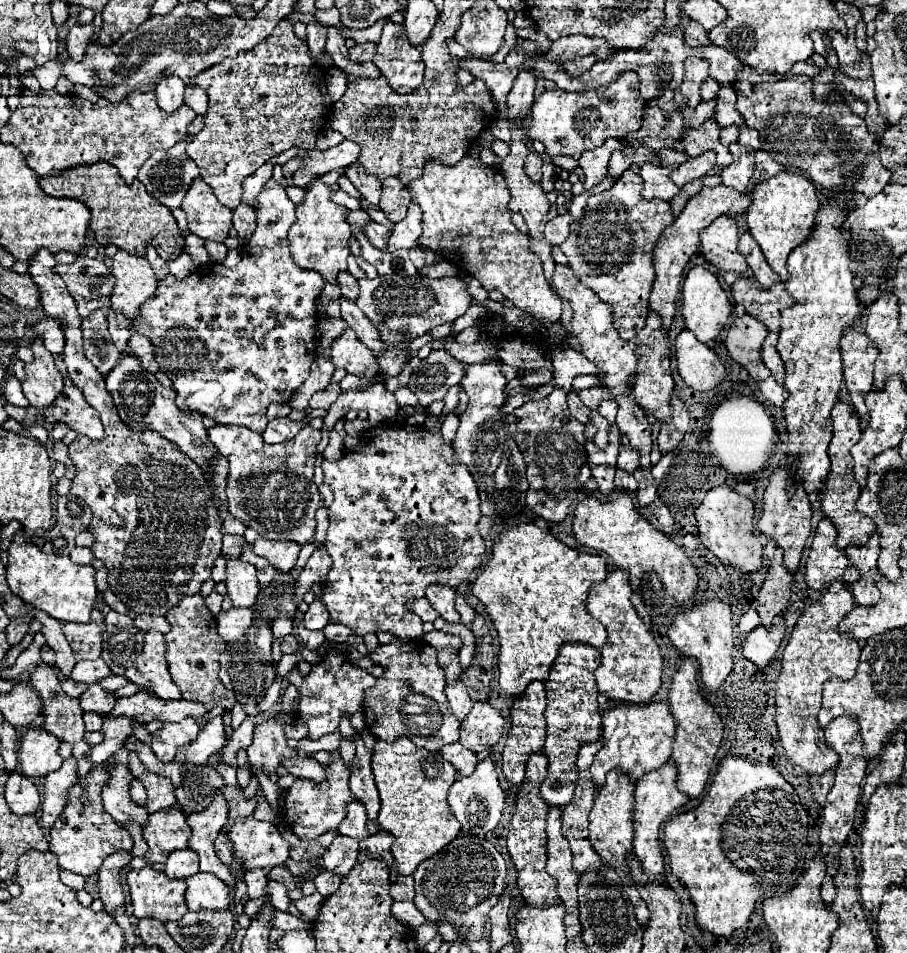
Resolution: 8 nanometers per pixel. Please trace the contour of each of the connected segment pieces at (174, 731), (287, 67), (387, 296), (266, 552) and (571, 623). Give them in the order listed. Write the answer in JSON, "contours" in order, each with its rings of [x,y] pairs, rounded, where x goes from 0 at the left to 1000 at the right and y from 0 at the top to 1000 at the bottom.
{"contours":[[[[204,752],[197,759],[182,759],[173,769],[169,769],[169,782],[173,796],[180,801],[186,801],[193,796],[193,790],[197,784],[204,784],[206,780],[215,778],[215,771],[219,769],[219,761],[215,752]]],[[[319,22],[305,24],[305,39],[297,37],[290,45],[272,56],[264,56],[259,62],[248,62],[237,77],[239,85],[248,91],[233,91],[233,70],[217,79],[217,89],[230,100],[230,114],[226,121],[225,133],[213,148],[206,152],[206,163],[219,173],[222,188],[235,198],[244,215],[259,219],[266,213],[266,192],[294,167],[308,163],[310,158],[330,152],[334,156],[345,156],[352,137],[358,133],[358,119],[363,116],[361,93],[356,89],[356,77],[347,70],[338,45],[323,35]]],[[[427,289],[427,291],[413,291],[413,293],[405,293],[405,291],[396,293],[396,314],[391,318],[396,324],[400,324],[400,328],[405,331],[405,335],[409,335],[413,343],[427,341],[429,347],[444,352],[444,356],[438,360],[424,358],[427,368],[422,368],[422,373],[416,373],[418,377],[416,396],[420,396],[420,400],[427,400],[440,393],[444,383],[451,379],[453,358],[475,347],[482,341],[497,339],[504,333],[508,333],[519,320],[519,310],[515,307],[515,299],[506,291],[471,293],[464,289],[458,289],[458,291]]],[[[286,563],[279,570],[279,578],[292,584],[305,599],[321,599],[325,595],[332,572],[321,570],[321,568],[297,568],[297,566]]],[[[572,538],[572,545],[561,545],[561,547],[563,547],[563,553],[559,553],[559,555],[555,555],[555,557],[550,559],[550,563],[548,563],[548,568],[546,568],[546,572],[544,572],[541,589],[539,589],[537,595],[528,601],[528,605],[524,608],[524,612],[521,612],[521,616],[519,616],[521,624],[535,635],[535,639],[537,639],[537,643],[541,645],[541,650],[544,650],[544,654],[546,654],[546,660],[548,660],[548,664],[550,664],[550,719],[552,719],[555,725],[559,725],[559,727],[566,729],[566,731],[572,731],[572,729],[581,723],[581,719],[583,719],[585,715],[590,715],[590,712],[592,712],[592,715],[603,715],[607,696],[612,694],[614,683],[616,683],[616,679],[619,679],[621,675],[625,675],[625,673],[643,673],[643,675],[647,675],[647,677],[654,677],[654,679],[658,679],[658,681],[663,681],[663,679],[667,677],[667,673],[669,673],[669,662],[667,662],[667,658],[665,658],[660,652],[656,652],[656,650],[649,645],[647,637],[645,637],[645,635],[647,635],[649,618],[652,618],[656,612],[663,612],[663,610],[669,605],[669,591],[667,591],[667,587],[665,587],[663,582],[658,582],[658,580],[647,580],[647,578],[652,578],[652,576],[643,576],[643,574],[638,574],[636,570],[634,570],[634,572],[627,572],[627,570],[623,570],[623,566],[619,568],[619,566],[612,563],[607,557],[603,557],[601,553],[596,553],[594,549],[590,549],[590,545],[592,545],[592,547],[603,547],[603,549],[607,549],[607,545],[579,542],[579,540],[574,540],[574,538]]]]}

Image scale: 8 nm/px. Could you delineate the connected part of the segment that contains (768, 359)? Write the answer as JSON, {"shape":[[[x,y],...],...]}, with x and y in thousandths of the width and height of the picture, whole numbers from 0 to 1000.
{"shape":[[[848,349],[843,360],[841,360],[841,366],[839,366],[839,375],[841,375],[841,381],[848,385],[848,389],[852,391],[854,400],[859,404],[863,404],[863,398],[865,398],[865,385],[863,385],[863,379],[861,379],[861,373],[859,368],[854,366],[857,362],[857,352],[854,349]]]}

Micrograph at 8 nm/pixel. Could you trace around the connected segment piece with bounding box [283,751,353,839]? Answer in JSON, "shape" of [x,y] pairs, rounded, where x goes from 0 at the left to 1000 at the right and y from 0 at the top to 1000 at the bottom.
{"shape":[[[367,788],[367,799],[358,803],[358,811],[361,815],[356,822],[325,817],[325,822],[316,830],[312,830],[312,855],[316,855],[316,864],[330,880],[350,880],[352,876],[372,870],[383,855],[380,845],[389,841],[389,834],[385,830],[385,809],[378,803],[374,788]]]}

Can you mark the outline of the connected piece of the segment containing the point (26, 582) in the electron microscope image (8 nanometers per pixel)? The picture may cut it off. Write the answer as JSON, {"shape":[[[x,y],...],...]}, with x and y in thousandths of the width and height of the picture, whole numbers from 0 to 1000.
{"shape":[[[23,561],[14,563],[8,580],[8,612],[19,626],[69,654],[96,654],[103,637],[107,635],[105,597],[100,593],[83,593],[76,584],[52,582],[41,572],[28,568]]]}

